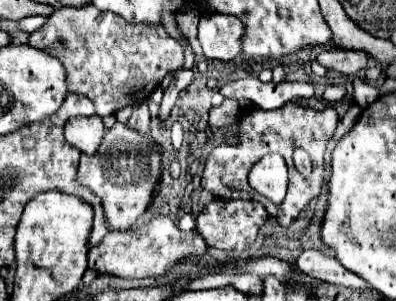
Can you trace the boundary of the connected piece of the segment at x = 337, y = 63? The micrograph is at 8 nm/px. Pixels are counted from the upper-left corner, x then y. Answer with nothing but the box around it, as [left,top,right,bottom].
[316,49,370,75]

